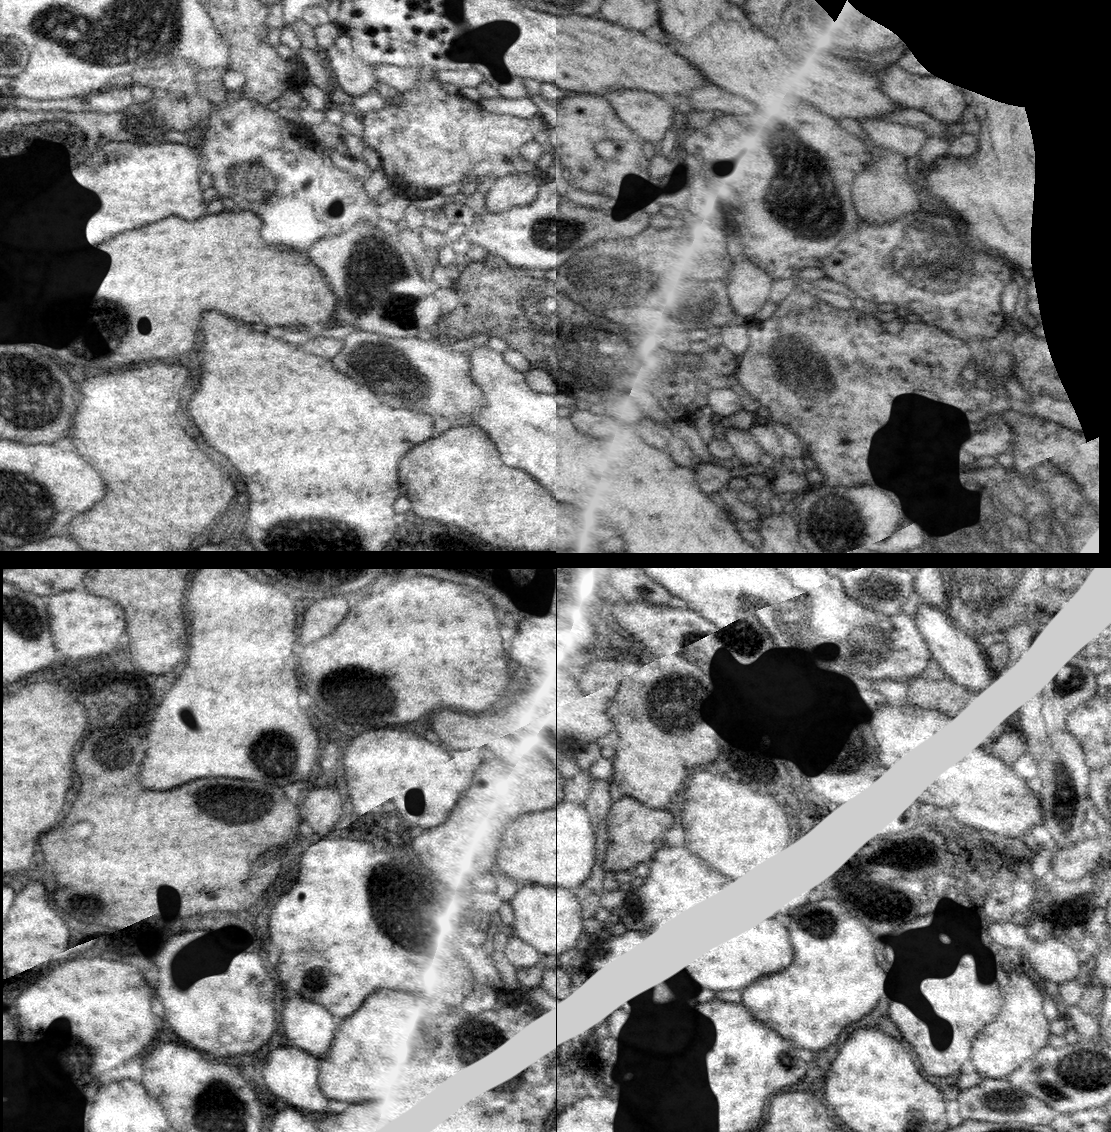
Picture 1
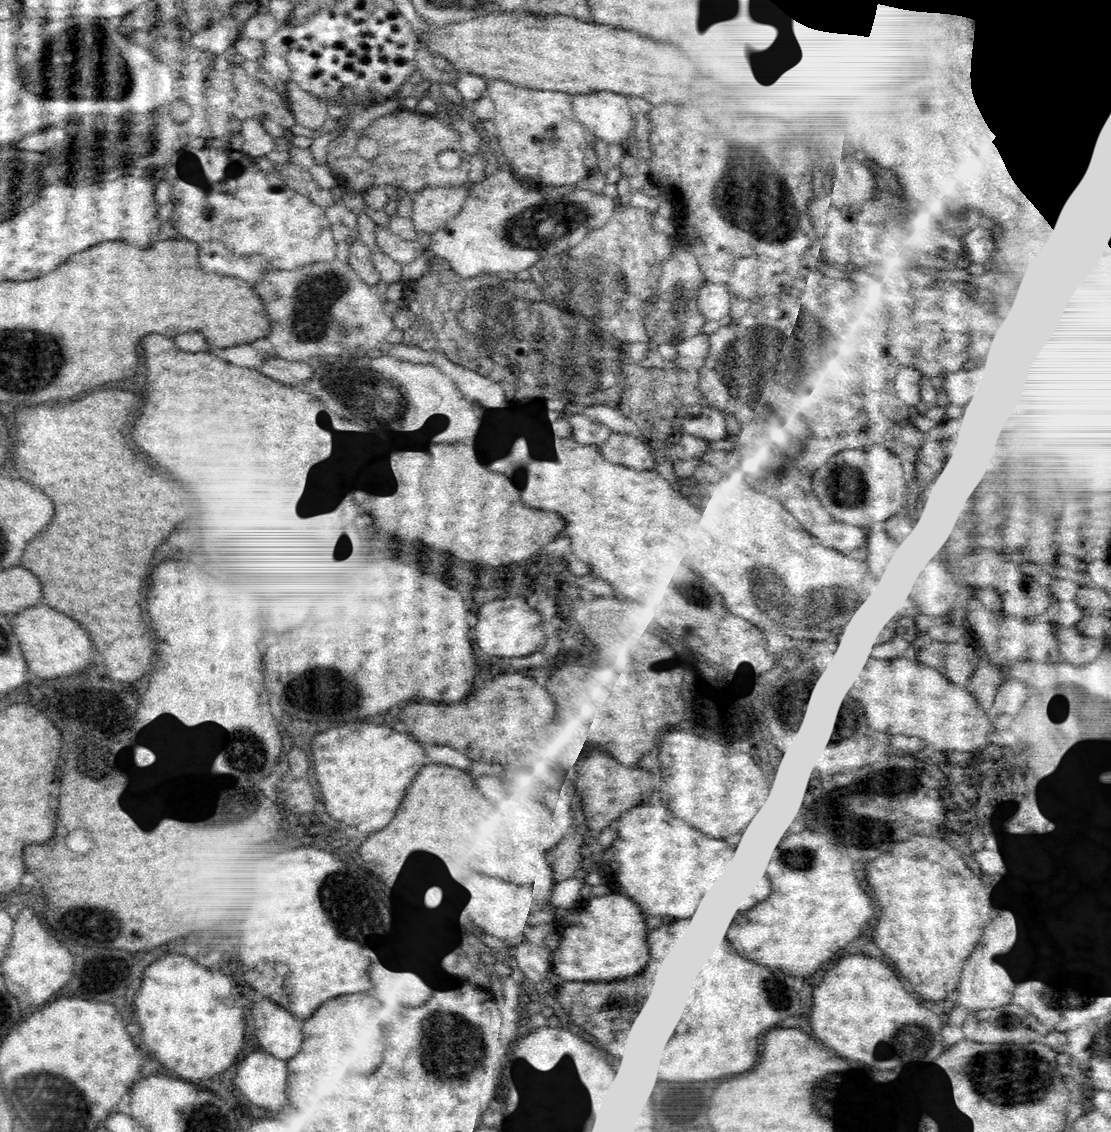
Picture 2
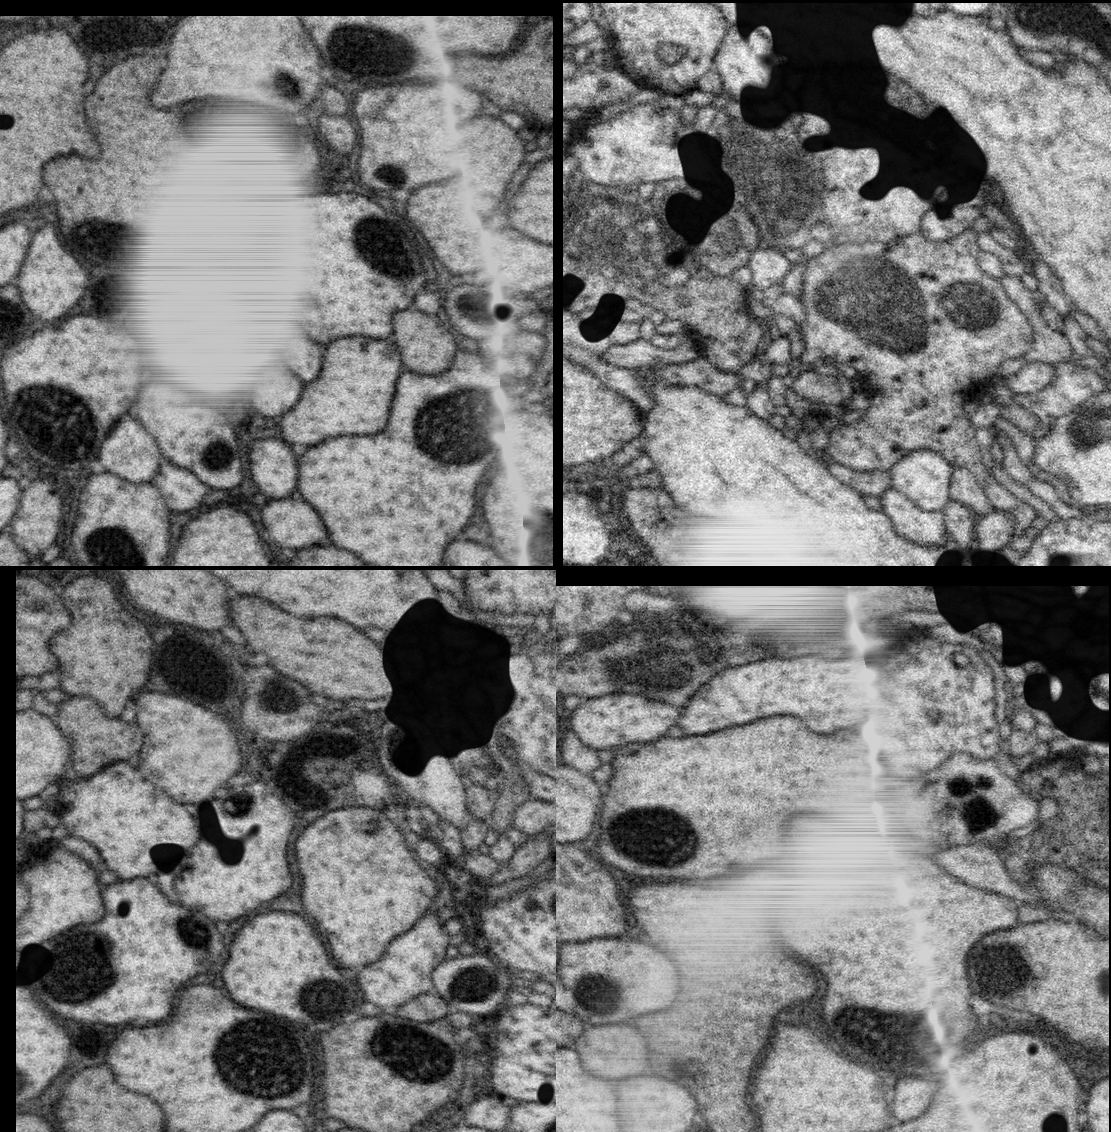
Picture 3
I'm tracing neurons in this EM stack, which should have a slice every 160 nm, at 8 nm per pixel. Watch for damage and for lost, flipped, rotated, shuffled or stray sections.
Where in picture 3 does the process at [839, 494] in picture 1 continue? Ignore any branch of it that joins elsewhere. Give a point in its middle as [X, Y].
[924, 476]

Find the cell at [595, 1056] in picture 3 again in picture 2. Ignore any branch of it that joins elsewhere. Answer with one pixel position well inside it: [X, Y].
[11, 590]

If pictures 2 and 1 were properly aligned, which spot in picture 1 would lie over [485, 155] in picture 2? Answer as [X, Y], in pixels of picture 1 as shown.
[548, 156]

